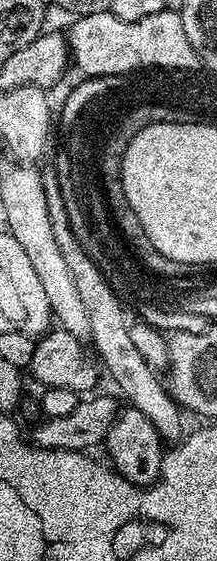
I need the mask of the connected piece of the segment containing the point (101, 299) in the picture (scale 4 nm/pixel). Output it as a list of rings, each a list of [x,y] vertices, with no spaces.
[[[54,168],[45,170],[43,177],[41,192],[45,195],[45,207],[48,213],[55,215],[51,218],[53,237],[57,239],[57,247],[61,250],[61,256],[65,258],[65,263],[69,266],[70,274],[73,275],[73,287],[77,287],[85,306],[85,312],[89,314],[89,337],[95,340],[93,347],[101,360],[102,368],[106,372],[107,369],[111,372],[111,377],[119,384],[120,391],[131,400],[128,402],[134,408],[141,410],[149,419],[149,423],[153,423],[160,438],[168,439],[167,437],[175,436],[178,438],[184,432],[182,417],[184,414],[181,412],[179,403],[169,395],[162,393],[161,385],[151,375],[146,361],[140,356],[137,347],[133,347],[133,339],[129,339],[129,318],[123,314],[124,306],[105,279],[105,275],[99,269],[89,267],[86,252],[78,242],[77,235],[71,230],[70,219],[63,215],[66,214],[66,203],[62,197],[62,188],[59,186],[56,170]]]

